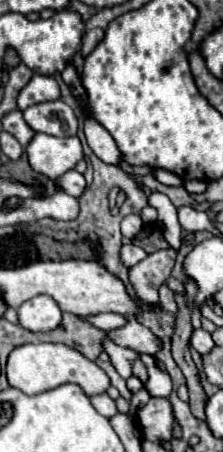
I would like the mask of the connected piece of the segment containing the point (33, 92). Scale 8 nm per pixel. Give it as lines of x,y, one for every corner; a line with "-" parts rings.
35,74
29,84
21,90
19,98
17,98
17,106
19,110
25,110
33,104
41,104
41,102
51,102
57,100
61,96
59,92
59,84
45,74

